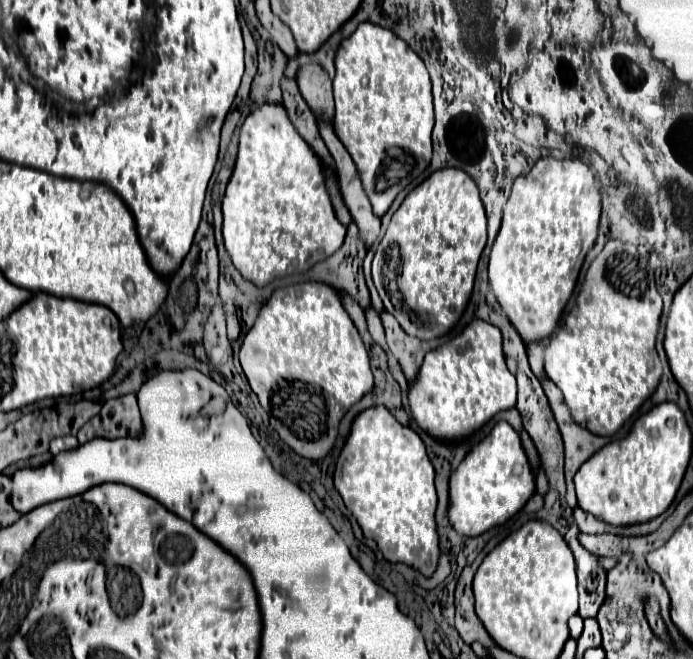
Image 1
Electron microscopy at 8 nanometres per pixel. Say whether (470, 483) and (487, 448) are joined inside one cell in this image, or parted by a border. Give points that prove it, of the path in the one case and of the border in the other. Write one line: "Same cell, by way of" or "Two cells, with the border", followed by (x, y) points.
Same cell, by way of (485, 476)

